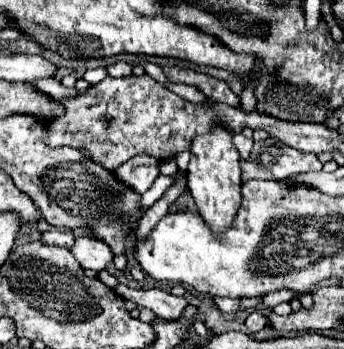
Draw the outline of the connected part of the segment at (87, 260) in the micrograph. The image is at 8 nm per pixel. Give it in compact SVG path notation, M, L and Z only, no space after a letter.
M79 237L75 239L73 247L69 249L73 257L79 261L83 269L93 269L101 271L109 263L113 263L113 253L107 247L107 243L101 243L101 239L95 237Z

